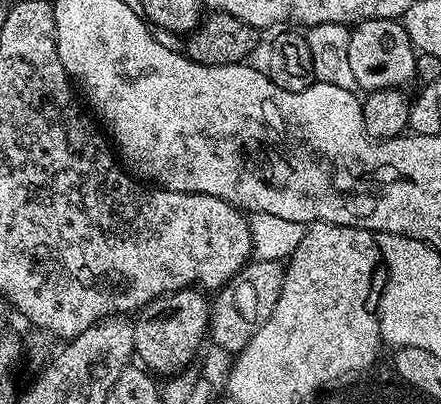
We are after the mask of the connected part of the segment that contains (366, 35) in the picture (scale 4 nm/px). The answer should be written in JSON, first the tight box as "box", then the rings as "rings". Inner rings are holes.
{"box":[347,19,417,92],"rings":[[[368,19],[356,24],[349,32],[350,45],[347,47],[348,64],[354,73],[357,87],[362,92],[378,91],[384,87],[404,88],[404,83],[413,83],[417,77],[417,51],[409,34],[405,32],[404,22],[396,19]]]}

